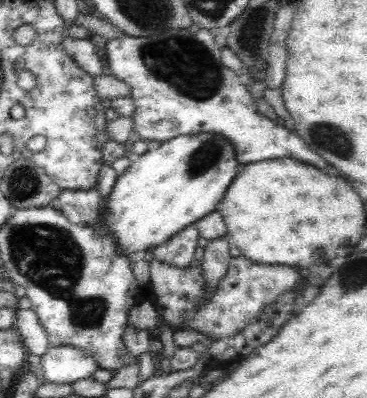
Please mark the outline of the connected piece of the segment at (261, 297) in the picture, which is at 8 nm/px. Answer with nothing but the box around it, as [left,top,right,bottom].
[151,256,308,341]

